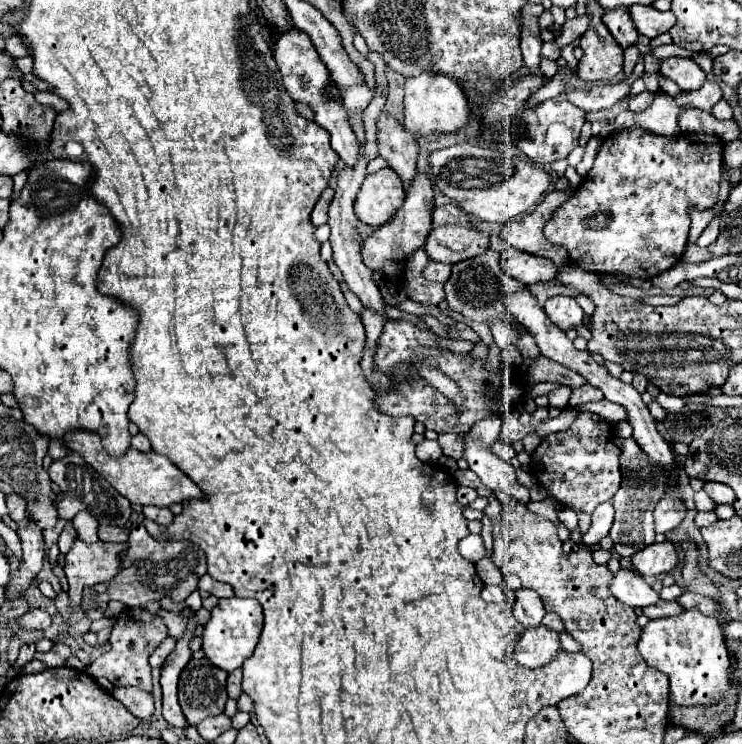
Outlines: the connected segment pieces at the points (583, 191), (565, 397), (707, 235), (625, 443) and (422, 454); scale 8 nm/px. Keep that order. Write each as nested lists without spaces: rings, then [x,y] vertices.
[[[641,127],[613,131],[599,147],[595,163],[583,183],[547,221],[545,237],[555,245],[563,245],[569,251],[569,259],[585,271],[593,271],[597,275],[625,273],[639,279],[653,279],[671,269],[685,251],[691,227],[687,213],[689,205],[693,203],[697,209],[715,207],[721,175],[723,141],[717,135],[699,131],[685,137],[661,137]]]
[[[557,387],[557,389],[553,389],[553,391],[549,393],[549,405],[563,409],[563,407],[569,403],[569,397],[571,397],[569,387]]]
[[[723,205],[717,209],[715,219],[705,227],[705,231],[701,233],[701,237],[697,239],[697,245],[699,245],[699,247],[707,247],[707,245],[711,245],[711,243],[719,237],[719,217],[721,217],[721,213],[723,213]]]
[[[617,437],[617,445],[621,447],[621,473],[623,481],[613,497],[613,507],[615,507],[615,521],[609,531],[611,539],[615,541],[615,551],[621,557],[631,557],[639,549],[655,543],[655,529],[653,529],[653,509],[659,503],[661,495],[665,495],[665,487],[671,479],[671,471],[649,459],[645,451],[637,445],[633,437],[621,439]]]
[[[423,441],[417,445],[417,457],[423,461],[423,463],[429,463],[429,465],[435,465],[441,457],[441,447],[437,441]]]

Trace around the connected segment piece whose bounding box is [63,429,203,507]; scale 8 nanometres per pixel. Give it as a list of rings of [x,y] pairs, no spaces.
[[[77,429],[77,431],[69,431],[65,437],[65,443],[71,451],[79,453],[101,477],[107,479],[107,483],[117,491],[121,493],[123,497],[127,497],[131,503],[139,503],[139,505],[157,505],[157,507],[169,507],[171,503],[181,503],[185,499],[201,499],[203,493],[201,489],[187,477],[183,475],[167,457],[163,455],[157,455],[153,451],[137,451],[133,447],[127,449],[127,453],[117,459],[117,457],[111,457],[103,447],[101,447],[101,441],[99,441],[99,435],[93,433],[93,431],[83,431],[83,429]]]

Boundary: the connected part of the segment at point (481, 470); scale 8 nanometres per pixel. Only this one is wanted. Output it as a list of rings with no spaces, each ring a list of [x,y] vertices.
[[[469,433],[463,435],[467,445],[465,445],[465,461],[469,463],[469,469],[479,475],[481,483],[489,487],[491,491],[507,491],[507,487],[517,481],[515,469],[511,463],[501,461],[489,451],[489,445],[483,441],[473,439]]]

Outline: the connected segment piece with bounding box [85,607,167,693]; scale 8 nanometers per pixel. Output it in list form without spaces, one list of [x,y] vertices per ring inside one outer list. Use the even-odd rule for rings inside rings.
[[[125,607],[117,617],[117,627],[113,627],[109,643],[111,651],[97,657],[93,663],[85,667],[91,677],[107,677],[115,687],[119,685],[135,685],[143,691],[151,691],[151,667],[149,655],[157,649],[157,645],[167,637],[167,627],[159,615],[151,615],[137,607]]]

